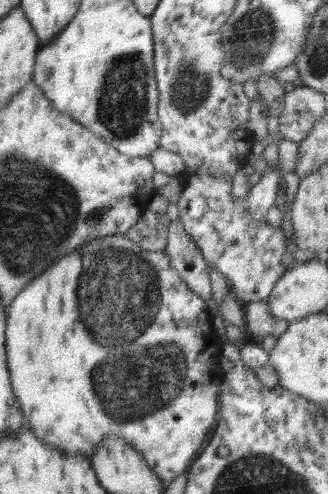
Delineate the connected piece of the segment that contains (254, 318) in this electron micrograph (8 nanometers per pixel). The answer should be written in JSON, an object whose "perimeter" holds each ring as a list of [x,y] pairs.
{"perimeter":[[[259,300],[243,305],[244,322],[256,338],[275,336],[285,332],[288,321],[278,319],[269,311],[268,300]]]}

